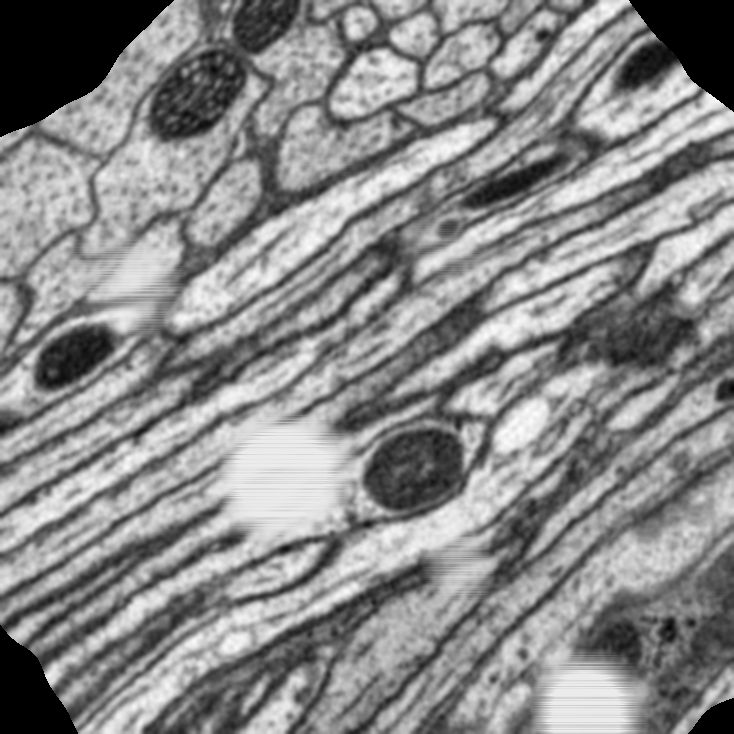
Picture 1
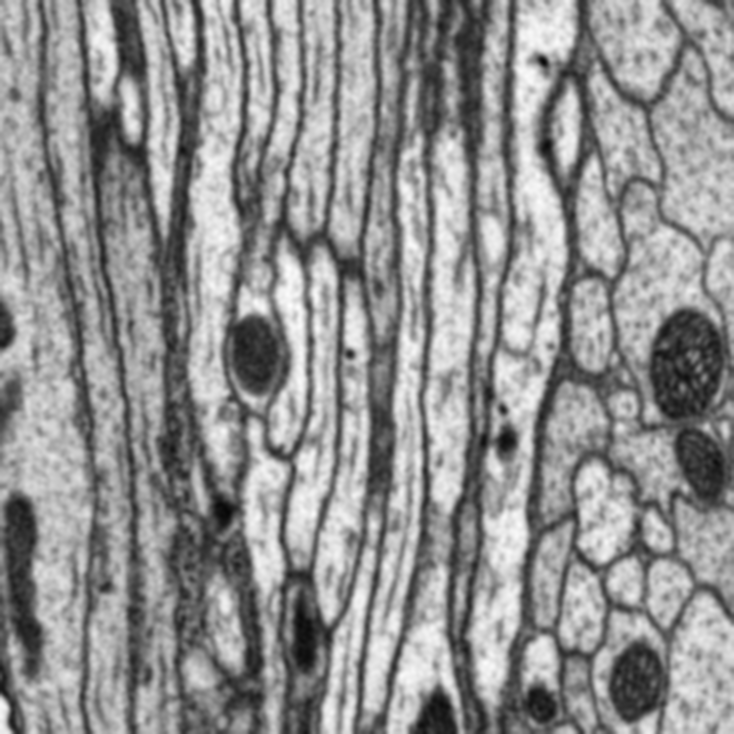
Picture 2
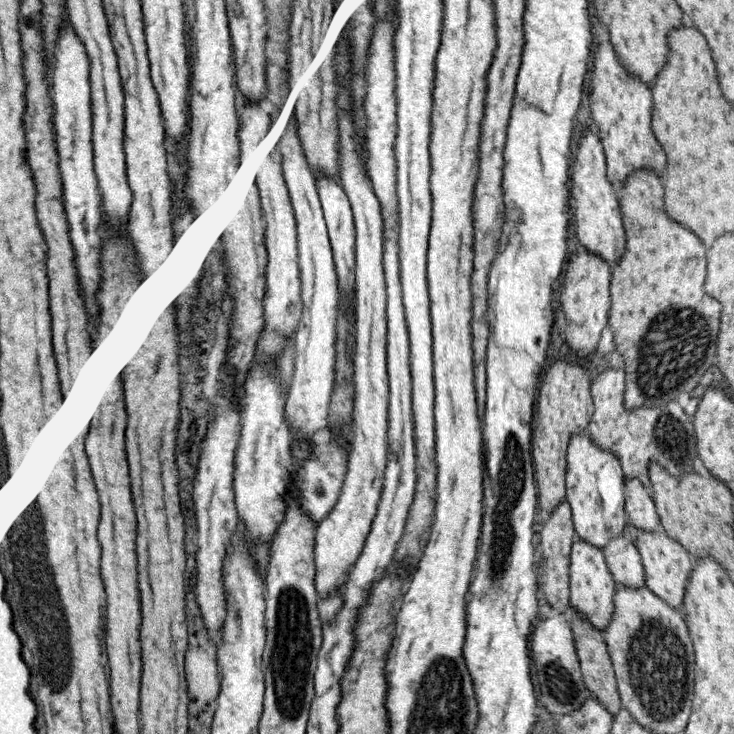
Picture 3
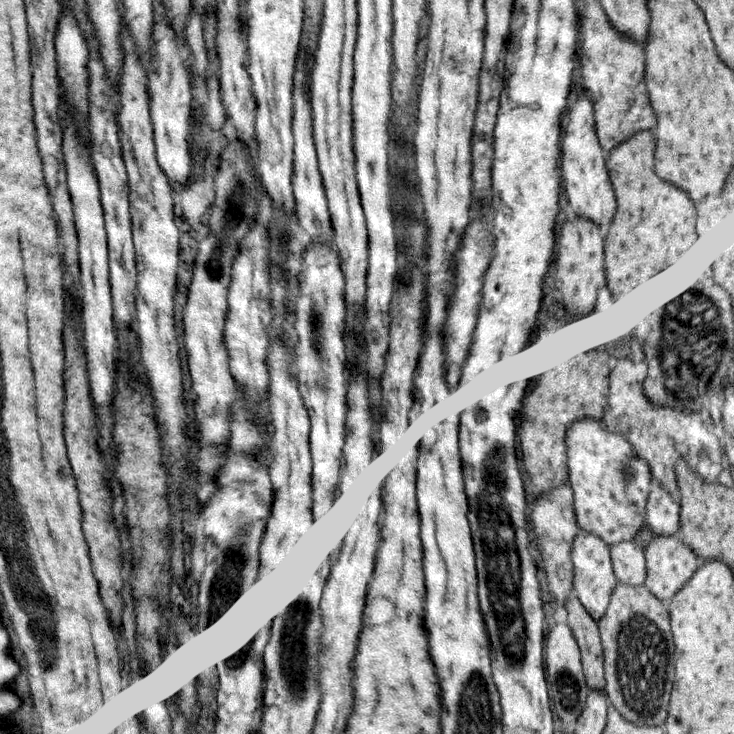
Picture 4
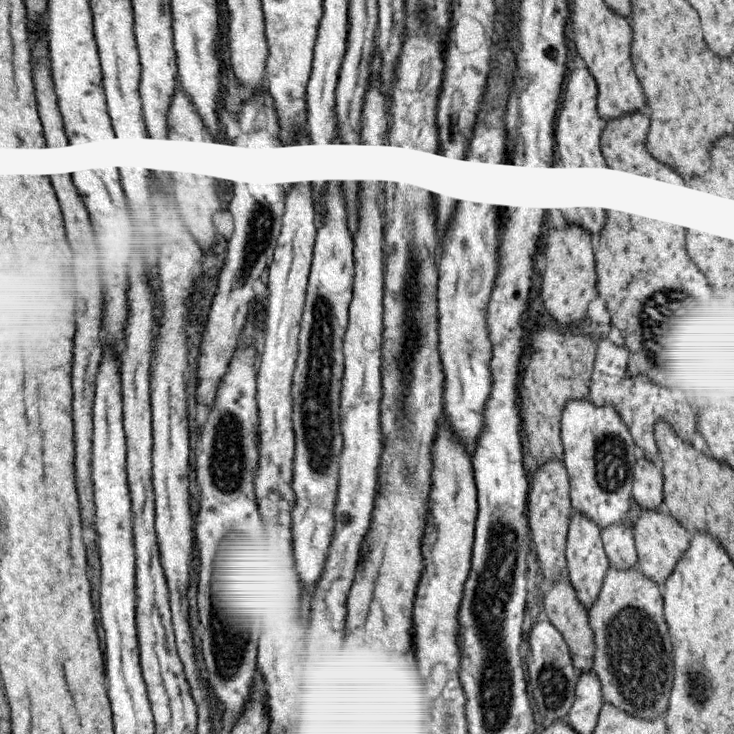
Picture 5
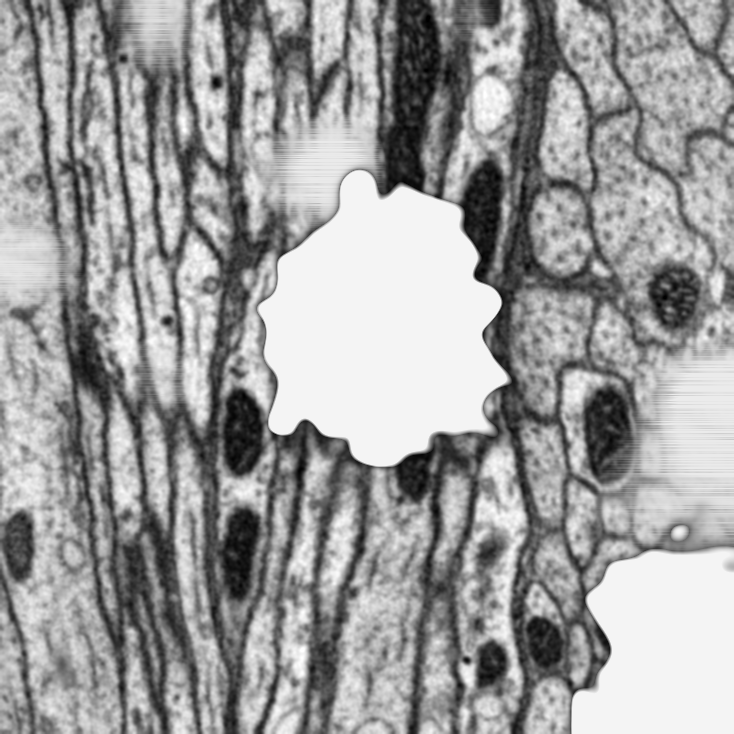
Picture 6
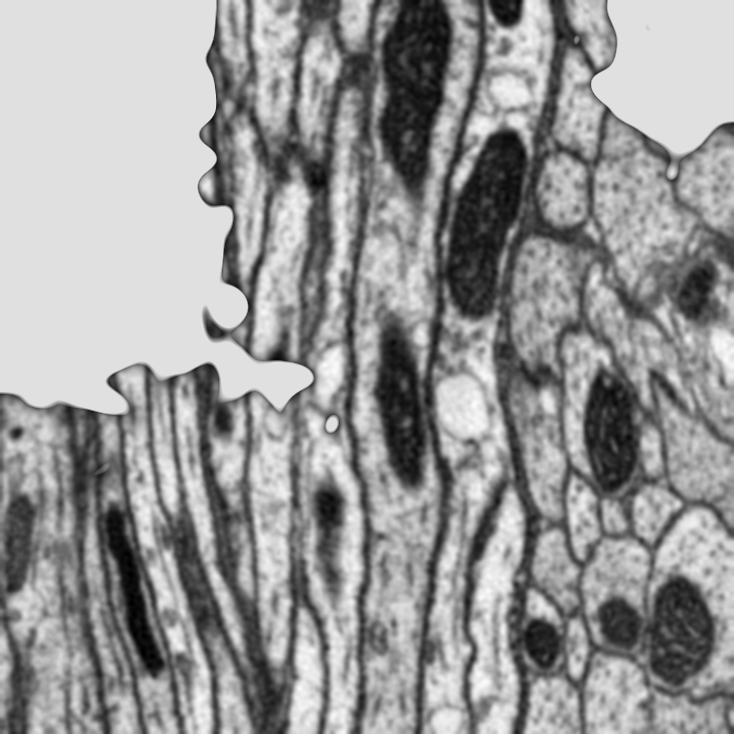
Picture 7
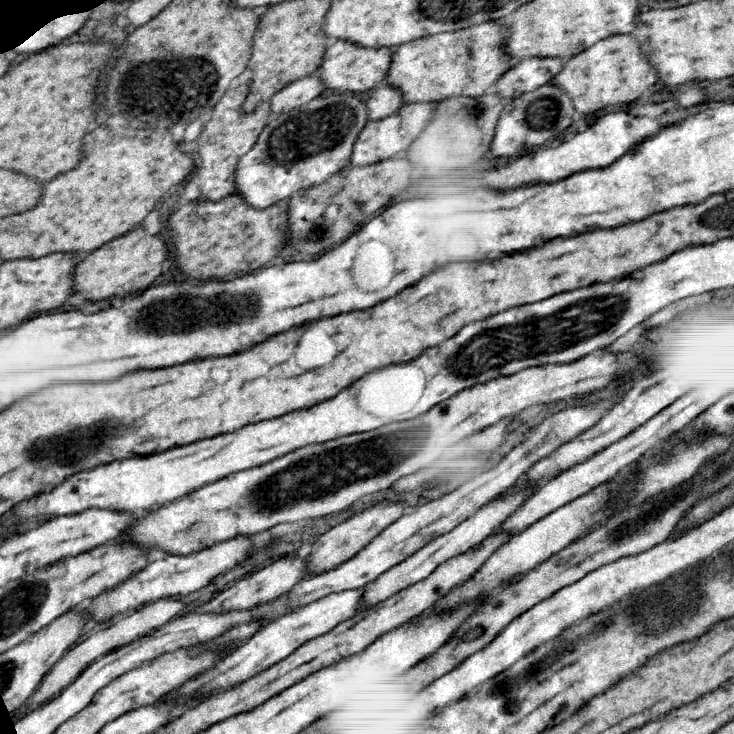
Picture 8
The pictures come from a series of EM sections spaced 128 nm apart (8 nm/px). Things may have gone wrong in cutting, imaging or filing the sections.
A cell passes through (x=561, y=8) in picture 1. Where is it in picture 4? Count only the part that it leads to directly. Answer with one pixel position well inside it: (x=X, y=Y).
(x=589, y=727)

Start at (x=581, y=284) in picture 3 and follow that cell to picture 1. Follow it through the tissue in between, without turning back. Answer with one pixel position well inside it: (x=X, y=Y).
(x=231, y=198)

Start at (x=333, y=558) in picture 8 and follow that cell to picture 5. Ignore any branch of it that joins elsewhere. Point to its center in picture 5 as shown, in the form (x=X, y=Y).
(x=194, y=195)

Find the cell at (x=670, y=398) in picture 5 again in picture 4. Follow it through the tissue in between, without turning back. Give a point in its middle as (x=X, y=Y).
(x=661, y=437)

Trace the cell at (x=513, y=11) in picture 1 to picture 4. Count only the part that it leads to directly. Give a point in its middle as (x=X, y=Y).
(x=584, y=629)

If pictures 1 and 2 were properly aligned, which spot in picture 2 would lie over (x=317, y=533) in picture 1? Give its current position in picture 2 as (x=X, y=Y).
(x=251, y=238)

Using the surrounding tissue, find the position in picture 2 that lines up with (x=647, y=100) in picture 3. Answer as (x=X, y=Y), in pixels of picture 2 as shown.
(x=642, y=99)

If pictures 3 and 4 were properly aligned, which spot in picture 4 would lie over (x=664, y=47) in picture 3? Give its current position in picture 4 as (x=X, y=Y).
(x=661, y=28)

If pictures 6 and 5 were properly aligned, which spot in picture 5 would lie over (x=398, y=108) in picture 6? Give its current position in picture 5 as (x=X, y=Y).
(x=406, y=85)

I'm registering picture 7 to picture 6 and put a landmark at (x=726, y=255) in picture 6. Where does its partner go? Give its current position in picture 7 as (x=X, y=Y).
(x=715, y=244)

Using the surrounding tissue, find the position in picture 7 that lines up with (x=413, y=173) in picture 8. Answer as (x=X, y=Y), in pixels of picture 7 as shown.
(x=536, y=500)

